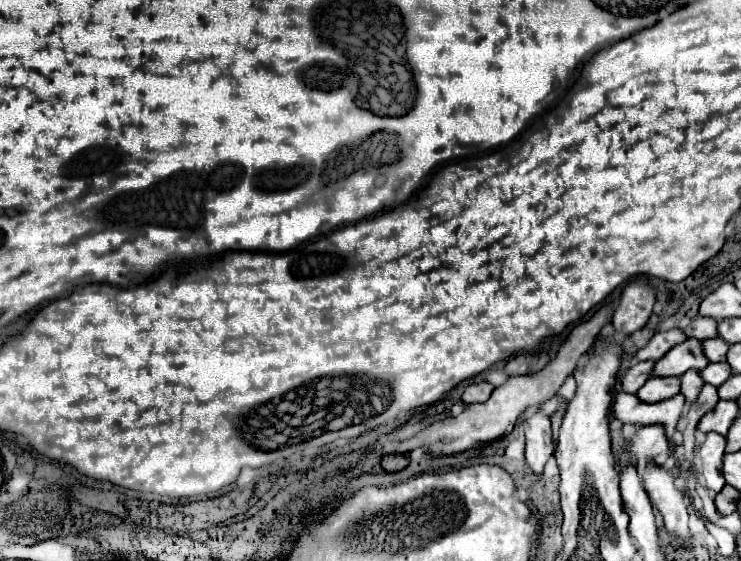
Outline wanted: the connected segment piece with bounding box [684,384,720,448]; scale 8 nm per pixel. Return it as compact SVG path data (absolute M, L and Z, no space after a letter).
M706 384L706 386L702 388L698 400L694 400L692 408L690 408L688 414L686 414L690 422L688 422L686 430L684 430L684 448L694 448L694 430L696 430L696 426L698 426L700 418L702 418L708 410L712 410L712 408L718 404L718 400L720 400L718 388Z

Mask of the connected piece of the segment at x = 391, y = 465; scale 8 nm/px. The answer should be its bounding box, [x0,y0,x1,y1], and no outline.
[382,454,408,472]

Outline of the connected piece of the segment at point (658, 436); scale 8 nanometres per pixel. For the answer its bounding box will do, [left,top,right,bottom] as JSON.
[628,424,670,466]

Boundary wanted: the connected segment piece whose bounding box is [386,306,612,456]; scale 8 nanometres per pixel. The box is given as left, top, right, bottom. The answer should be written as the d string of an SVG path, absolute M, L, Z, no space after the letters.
M604 306L600 308L588 322L582 322L578 324L566 338L566 342L560 346L558 350L558 356L554 360L550 360L540 372L534 372L534 374L526 374L526 376L510 376L502 386L494 388L494 392L490 394L490 398L486 402L476 402L476 404L470 404L466 412L462 412L460 416L456 418L446 418L442 420L440 424L434 422L432 426L424 428L422 432L418 432L416 436L412 436L410 440L400 440L400 442L394 442L392 446L386 448L386 452L410 452L422 444L428 446L428 452L434 454L434 456L442 456L442 454L456 454L456 452L464 452L468 448L474 448L474 446L484 446L488 442L494 442L506 434L512 432L516 420L520 418L522 412L526 412L526 408L532 408L532 406L538 406L546 400L550 400L556 390L562 386L564 378L568 374L574 372L576 368L576 362L582 354L586 354L598 332L602 330L604 324L610 322L610 312L612 308L610 306Z

